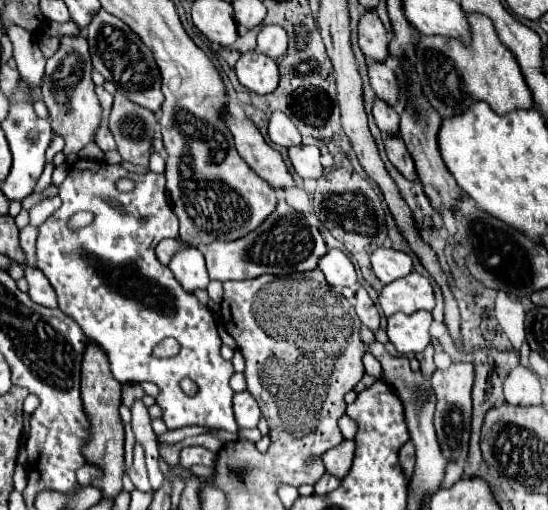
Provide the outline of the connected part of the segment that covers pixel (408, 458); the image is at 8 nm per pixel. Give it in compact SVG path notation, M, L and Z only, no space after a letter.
M408 441L408 443L404 443L402 449L400 449L400 465L402 465L402 469L404 469L404 473L406 473L408 479L412 477L414 461L416 461L416 459L414 459L414 445Z

